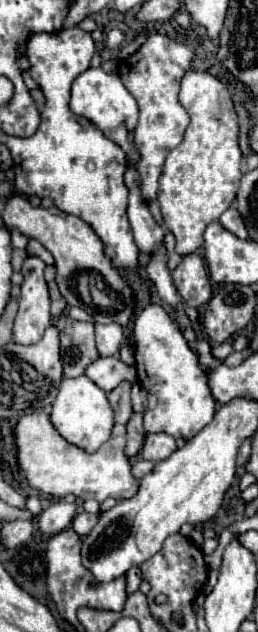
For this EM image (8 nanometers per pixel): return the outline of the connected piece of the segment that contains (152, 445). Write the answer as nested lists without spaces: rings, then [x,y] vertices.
[[[165,432],[147,434],[143,450],[141,450],[141,456],[145,460],[151,460],[151,462],[161,462],[161,460],[169,458],[175,450],[177,450],[177,444],[175,444],[173,436],[165,434]]]

